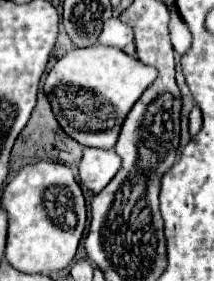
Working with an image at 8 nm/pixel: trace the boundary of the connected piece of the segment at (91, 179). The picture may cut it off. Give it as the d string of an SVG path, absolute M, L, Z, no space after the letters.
M85 147L79 163L79 179L81 183L99 193L121 169L121 157L113 149L95 149Z

